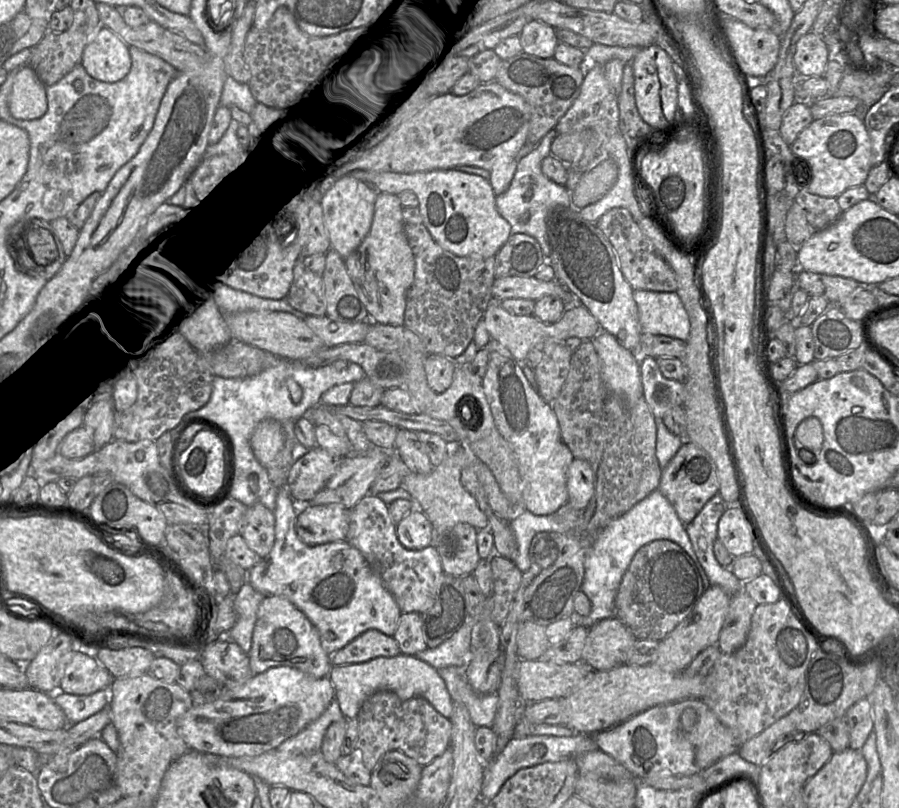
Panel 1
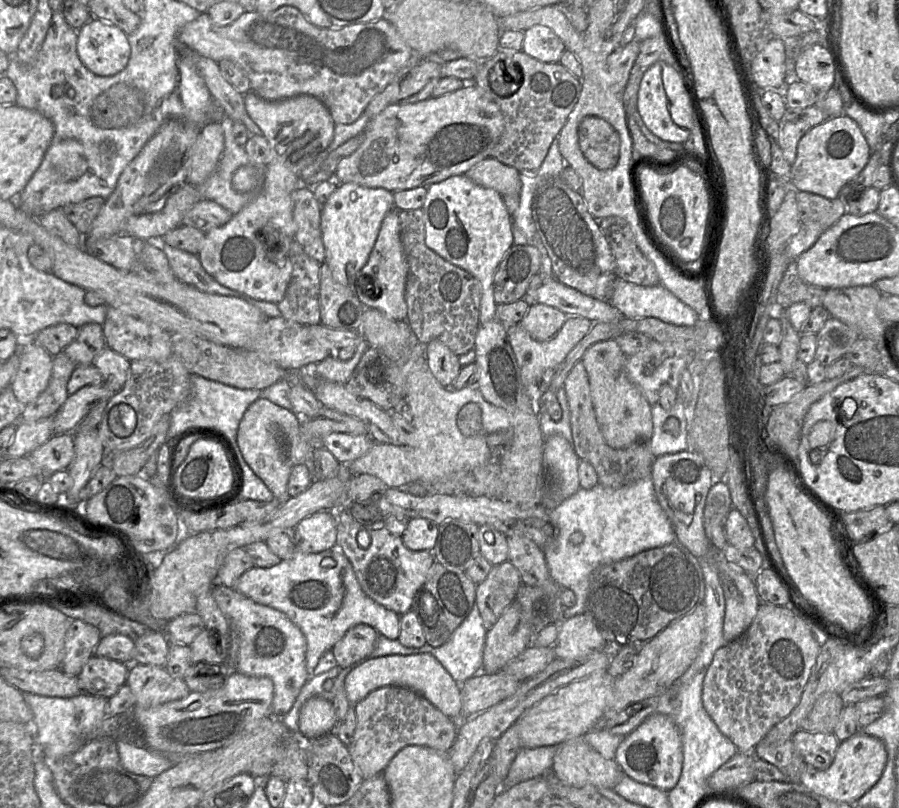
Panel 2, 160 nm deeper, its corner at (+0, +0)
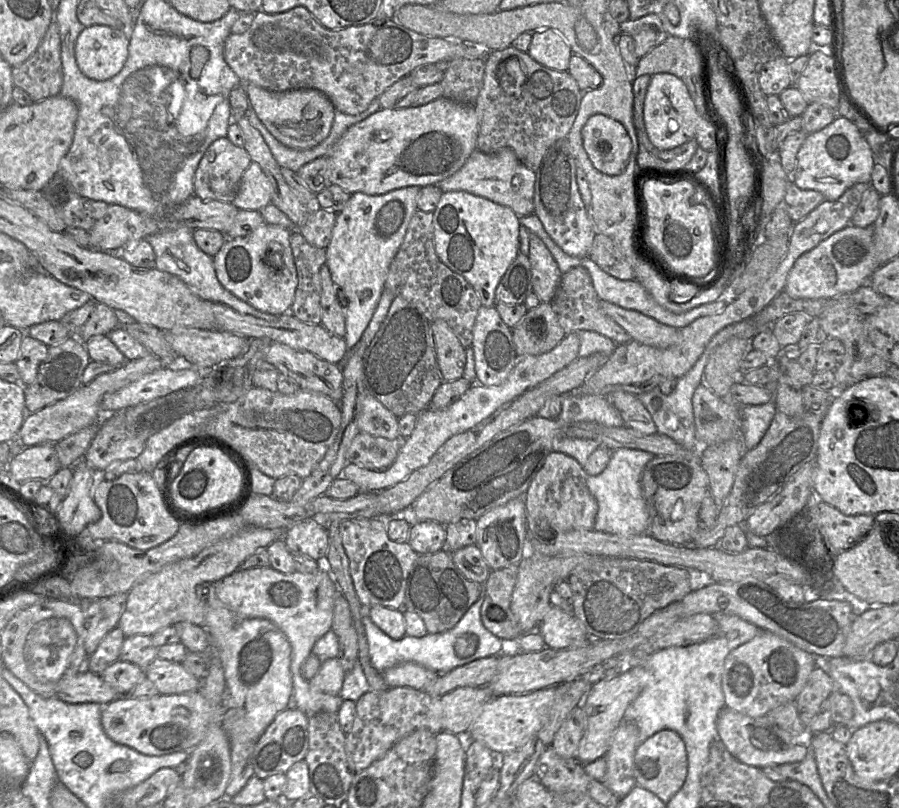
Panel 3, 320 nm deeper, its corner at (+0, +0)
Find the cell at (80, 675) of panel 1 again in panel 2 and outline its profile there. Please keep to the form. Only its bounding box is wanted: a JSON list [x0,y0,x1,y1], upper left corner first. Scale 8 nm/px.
[77,655,130,699]

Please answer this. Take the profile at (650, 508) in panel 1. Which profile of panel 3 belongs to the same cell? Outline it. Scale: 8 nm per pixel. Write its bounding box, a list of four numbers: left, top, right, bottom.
[586,449,654,535]

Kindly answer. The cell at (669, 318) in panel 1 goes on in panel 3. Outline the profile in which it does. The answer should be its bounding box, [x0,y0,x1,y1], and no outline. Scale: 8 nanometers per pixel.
[519,213,728,329]

